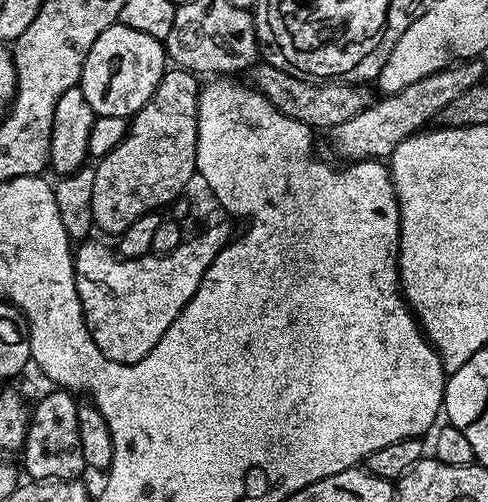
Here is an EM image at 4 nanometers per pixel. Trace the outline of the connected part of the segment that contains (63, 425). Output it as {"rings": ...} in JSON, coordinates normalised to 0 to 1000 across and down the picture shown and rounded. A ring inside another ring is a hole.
{"rings":[[[100,777],[92,791],[74,807],[66,807],[59,827],[59,855],[55,857],[55,873],[47,894],[47,910],[51,908],[51,932],[47,924],[47,940],[51,940],[61,958],[70,956],[154,956],[176,938],[176,924],[170,916],[168,890],[162,876],[162,825],[158,823],[160,799],[154,795],[152,783],[139,777]]]}

